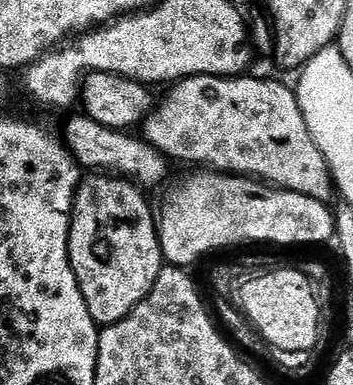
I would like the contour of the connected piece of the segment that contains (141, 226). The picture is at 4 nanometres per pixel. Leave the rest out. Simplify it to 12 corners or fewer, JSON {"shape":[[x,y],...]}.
{"shape":[[80,180],[69,259],[96,325],[129,315],[165,268],[136,182]]}

